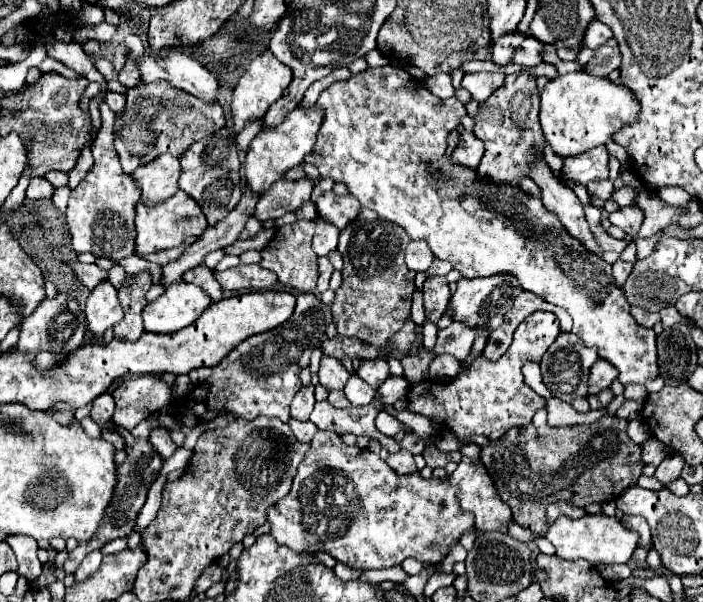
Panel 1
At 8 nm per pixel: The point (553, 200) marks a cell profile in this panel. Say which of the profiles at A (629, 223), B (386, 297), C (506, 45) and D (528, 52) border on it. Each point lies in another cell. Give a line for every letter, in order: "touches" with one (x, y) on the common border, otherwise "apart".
A: apart
B: apart
C: apart
D: apart

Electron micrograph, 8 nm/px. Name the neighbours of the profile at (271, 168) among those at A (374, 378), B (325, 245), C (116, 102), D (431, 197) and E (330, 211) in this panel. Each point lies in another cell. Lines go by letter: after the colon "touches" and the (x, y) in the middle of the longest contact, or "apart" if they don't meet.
A: apart
B: apart
C: apart
D: touches (317, 132)
E: apart

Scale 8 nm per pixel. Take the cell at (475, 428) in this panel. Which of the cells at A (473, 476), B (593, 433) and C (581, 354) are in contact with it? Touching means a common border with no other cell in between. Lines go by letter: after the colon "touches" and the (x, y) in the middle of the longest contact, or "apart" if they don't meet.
A: apart
B: touches (511, 428)
C: touches (549, 346)

